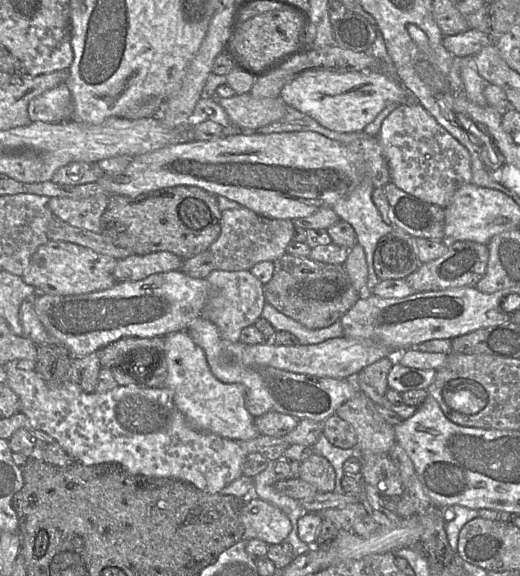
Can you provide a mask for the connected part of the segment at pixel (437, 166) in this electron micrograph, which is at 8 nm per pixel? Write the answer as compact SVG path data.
M419 103L397 106L382 122L378 141L388 163L391 181L401 190L422 201L445 208L454 193L472 180L471 156L469 151L454 138Z

